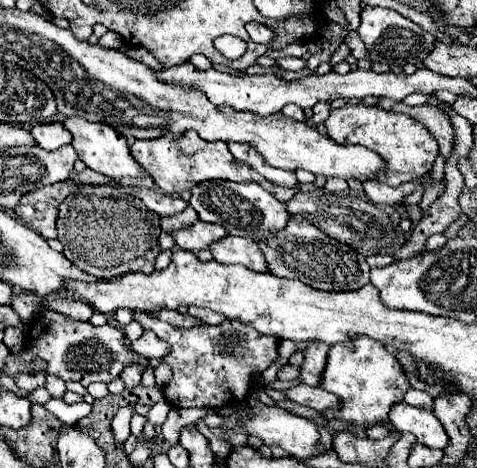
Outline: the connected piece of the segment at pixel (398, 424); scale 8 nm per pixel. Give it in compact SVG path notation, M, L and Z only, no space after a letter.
M401 401L391 407L389 421L397 431L413 433L417 437L417 441L425 447L443 451L449 445L449 437L447 437L443 425L427 409L411 407L405 401Z

